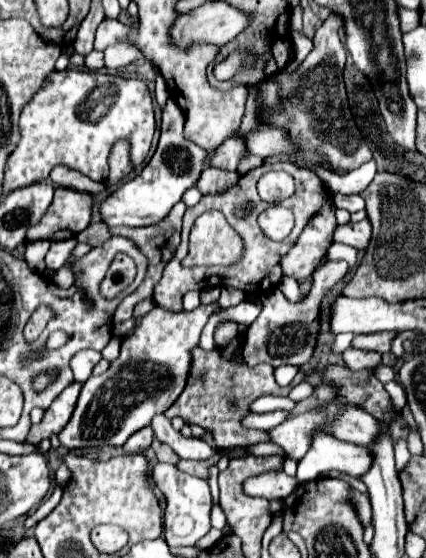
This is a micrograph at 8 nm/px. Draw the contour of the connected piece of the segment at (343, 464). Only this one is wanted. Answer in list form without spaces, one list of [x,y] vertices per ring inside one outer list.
[[[316,433],[306,457],[298,463],[296,479],[300,483],[314,481],[326,471],[342,471],[360,477],[370,469],[370,463],[372,455],[368,447],[338,441],[328,433]]]

